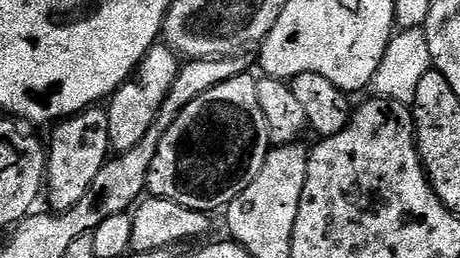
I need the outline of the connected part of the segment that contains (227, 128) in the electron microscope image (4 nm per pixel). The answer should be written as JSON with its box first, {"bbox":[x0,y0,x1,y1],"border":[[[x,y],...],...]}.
{"bbox":[147,73,272,213],"border":[[[251,73],[235,76],[213,86],[197,101],[189,101],[185,109],[169,125],[165,137],[161,137],[161,145],[157,145],[157,157],[153,157],[153,165],[149,169],[147,191],[156,199],[177,201],[177,205],[185,205],[185,209],[197,209],[215,213],[215,210],[226,209],[245,189],[249,189],[253,177],[261,173],[265,165],[265,157],[272,149],[269,137],[269,125],[265,125],[265,113],[261,113],[261,104],[257,101],[256,76]]]}

